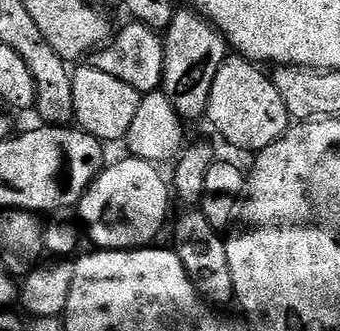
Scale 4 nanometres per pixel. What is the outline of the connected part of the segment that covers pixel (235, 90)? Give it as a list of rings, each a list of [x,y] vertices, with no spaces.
[[[244,57],[226,58],[219,65],[210,82],[211,91],[207,97],[204,118],[218,131],[220,138],[240,149],[256,153],[271,145],[291,126],[291,116],[279,89],[275,89],[272,78],[264,75],[258,64]]]

